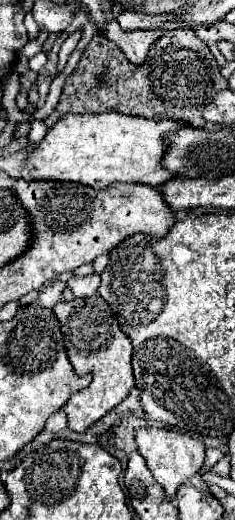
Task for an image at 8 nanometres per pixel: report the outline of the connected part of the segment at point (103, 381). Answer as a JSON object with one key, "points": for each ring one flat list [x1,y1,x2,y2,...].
{"points":[[97,293,85,299,59,301,53,307,53,311,61,323,65,349,67,349,69,361,77,369,77,375,87,375,87,373,93,375,91,385,79,391,77,395,73,395,63,407,69,417,69,429,83,433,103,415,107,415,115,405,119,405,135,385,133,369,131,369,133,345,129,337,121,331,115,313,109,309,105,299]]}

